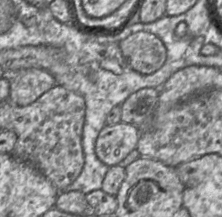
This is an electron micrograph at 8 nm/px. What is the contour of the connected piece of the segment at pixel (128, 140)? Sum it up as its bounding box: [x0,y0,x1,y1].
[95,124,140,166]

